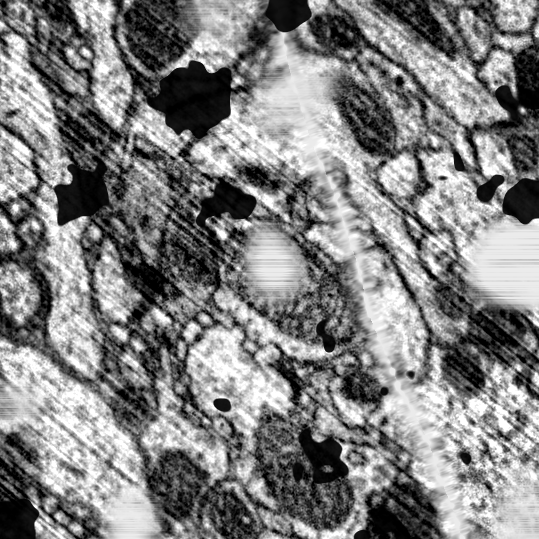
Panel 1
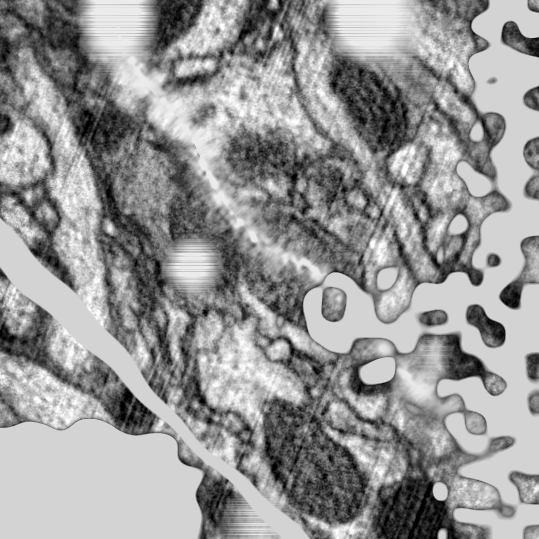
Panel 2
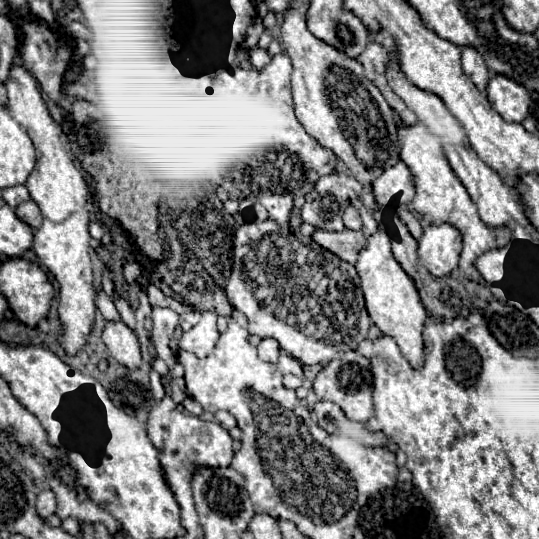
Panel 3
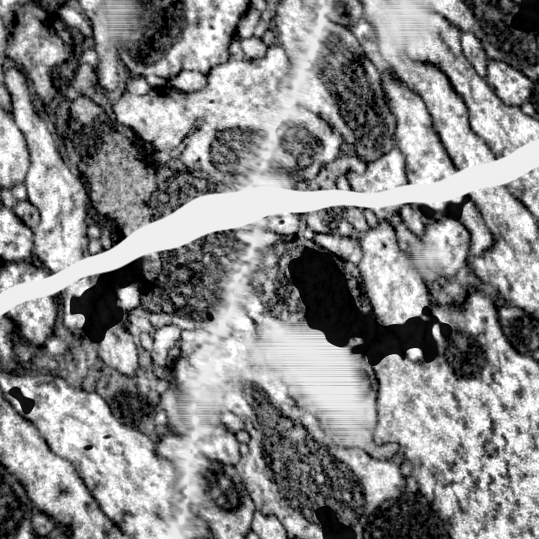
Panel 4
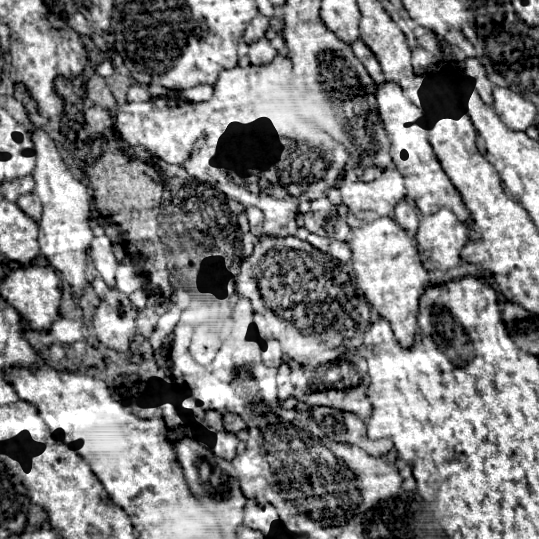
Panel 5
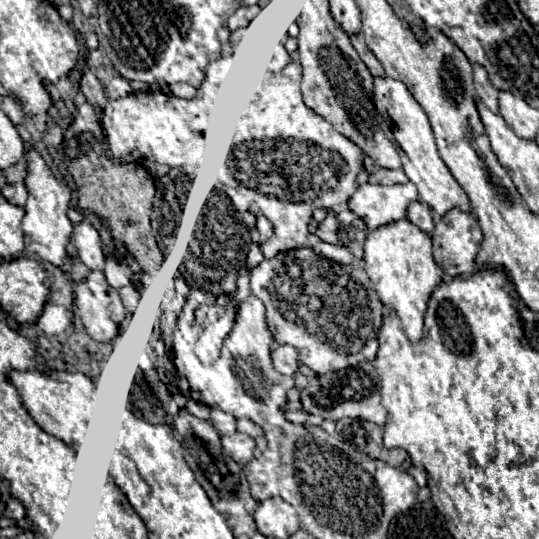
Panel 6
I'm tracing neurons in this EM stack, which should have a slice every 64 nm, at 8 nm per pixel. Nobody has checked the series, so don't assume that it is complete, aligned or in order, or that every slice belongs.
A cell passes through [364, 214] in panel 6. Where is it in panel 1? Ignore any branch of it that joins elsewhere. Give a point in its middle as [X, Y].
[401, 176]

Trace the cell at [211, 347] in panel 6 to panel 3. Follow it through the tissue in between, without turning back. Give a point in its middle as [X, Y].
[204, 337]

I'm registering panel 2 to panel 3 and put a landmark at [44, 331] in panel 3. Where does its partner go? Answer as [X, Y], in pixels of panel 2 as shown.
[40, 348]

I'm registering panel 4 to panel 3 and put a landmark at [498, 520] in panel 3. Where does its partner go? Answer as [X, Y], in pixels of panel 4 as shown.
[504, 525]

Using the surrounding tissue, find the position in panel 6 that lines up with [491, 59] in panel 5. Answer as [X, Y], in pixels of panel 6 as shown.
[493, 60]

